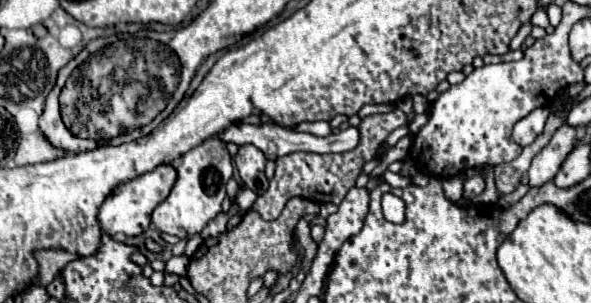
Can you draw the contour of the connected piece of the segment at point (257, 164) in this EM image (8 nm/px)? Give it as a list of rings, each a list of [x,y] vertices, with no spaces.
[[[252,144],[242,146],[238,150],[238,154],[234,156],[234,164],[236,164],[240,180],[244,182],[246,188],[256,192],[258,196],[268,190],[268,178],[264,174],[266,156],[256,146],[252,146]]]

